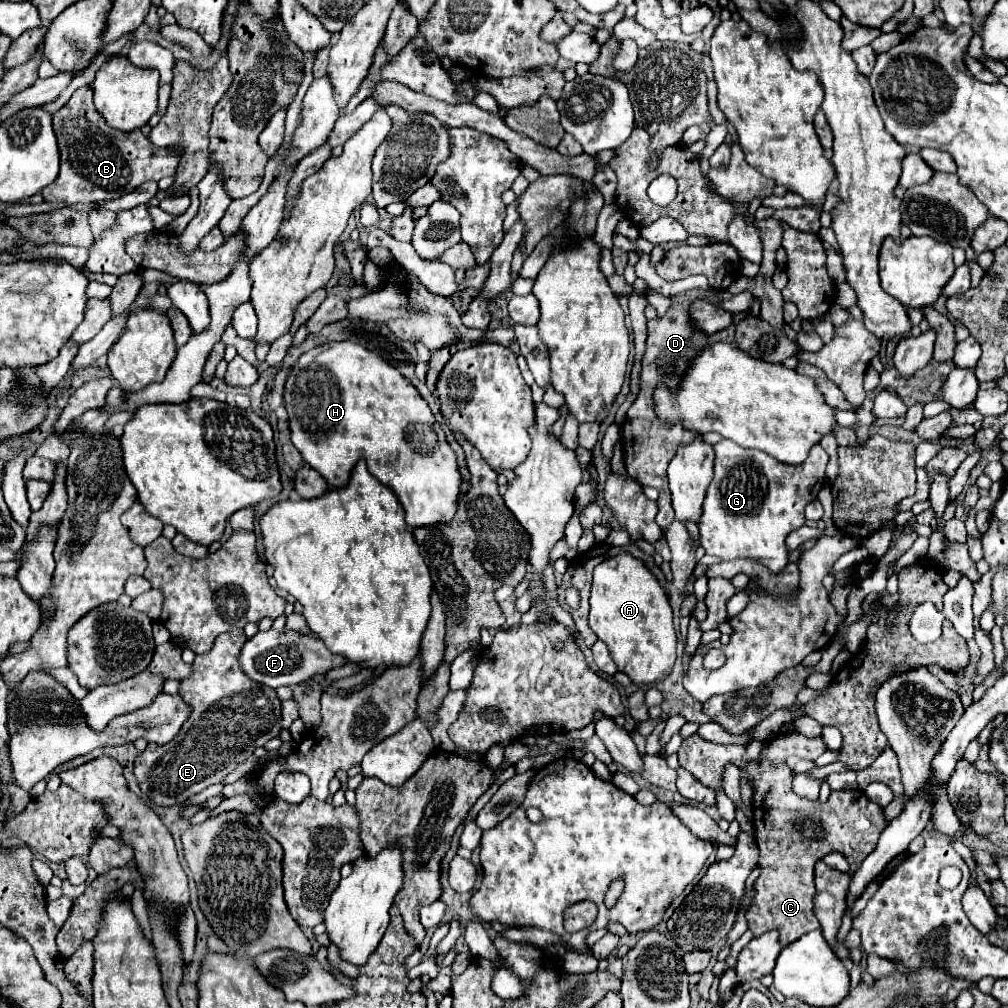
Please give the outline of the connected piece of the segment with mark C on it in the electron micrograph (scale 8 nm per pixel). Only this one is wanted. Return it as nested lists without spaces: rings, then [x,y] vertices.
[[[788,731],[764,743],[760,757],[746,765],[754,791],[752,811],[760,849],[760,877],[754,883],[756,897],[746,917],[754,935],[762,935],[768,929],[780,931],[782,947],[820,927],[812,903],[814,863],[824,855],[838,851],[848,859],[850,867],[856,867],[874,851],[880,831],[888,827],[882,807],[872,803],[864,791],[832,791],[826,803],[808,801],[792,791],[794,771],[784,765],[786,757],[796,755],[814,761],[824,751],[826,745],[822,739],[808,739],[796,731]]]

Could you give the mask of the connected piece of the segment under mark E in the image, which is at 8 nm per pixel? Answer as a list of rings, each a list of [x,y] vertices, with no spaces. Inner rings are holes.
[[[226,631],[220,635],[214,643],[214,647],[204,653],[196,655],[192,663],[192,675],[188,679],[180,681],[180,697],[192,705],[190,719],[182,725],[180,733],[166,745],[154,745],[150,743],[134,761],[134,775],[138,779],[138,785],[146,799],[150,799],[154,805],[180,805],[190,795],[200,793],[202,789],[220,783],[228,773],[236,769],[238,763],[246,761],[256,747],[264,747],[268,739],[280,735],[280,699],[276,697],[276,691],[270,687],[264,687],[260,683],[254,683],[244,675],[244,671],[238,665],[238,653],[242,645],[246,643],[246,637],[240,631]]]

